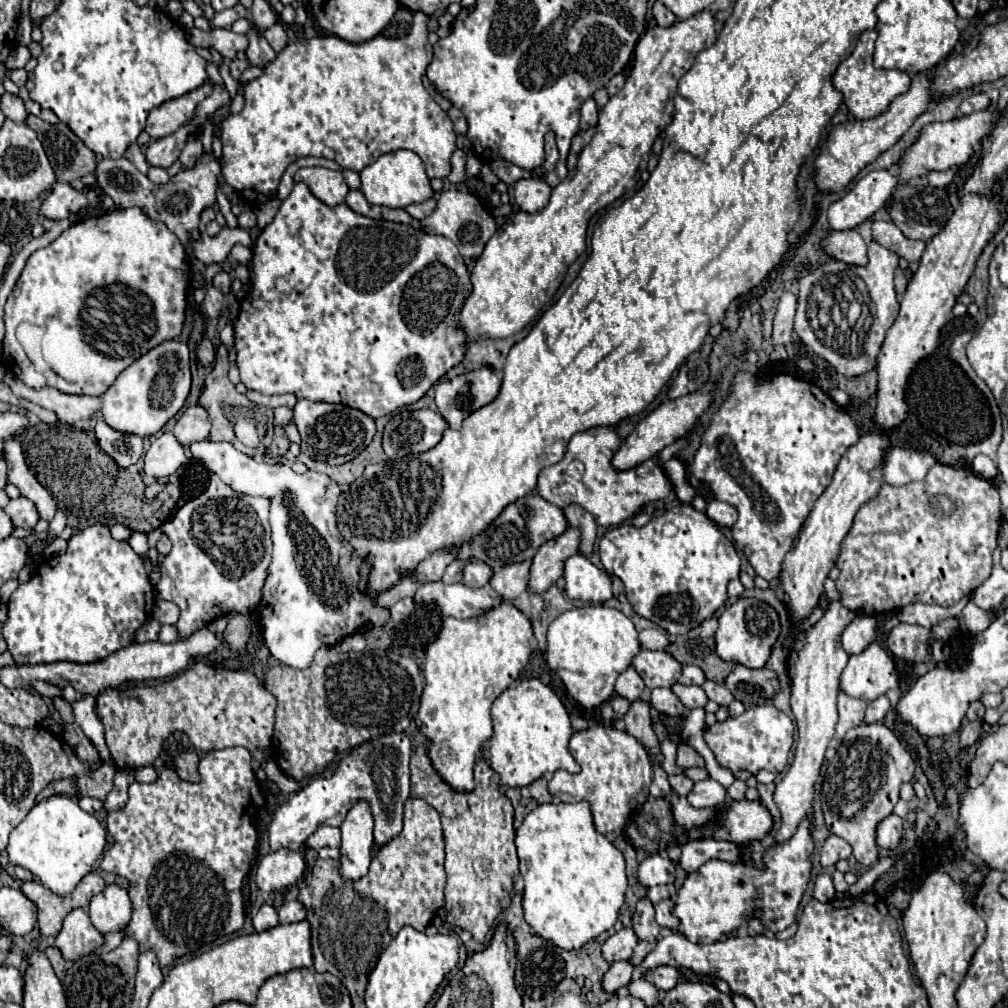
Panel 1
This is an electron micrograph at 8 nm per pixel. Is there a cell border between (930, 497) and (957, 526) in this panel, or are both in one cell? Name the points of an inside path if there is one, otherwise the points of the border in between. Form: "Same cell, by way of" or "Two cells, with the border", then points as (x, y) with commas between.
Same cell, by way of (942, 517)

